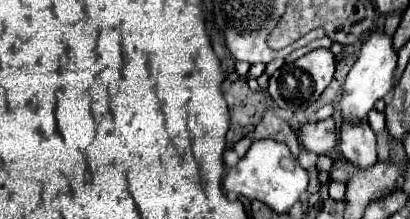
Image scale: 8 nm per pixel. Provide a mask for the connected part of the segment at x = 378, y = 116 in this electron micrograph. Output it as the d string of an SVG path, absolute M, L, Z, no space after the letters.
M372 109L367 116L367 121L376 134L379 135L386 131L386 121L384 113Z

